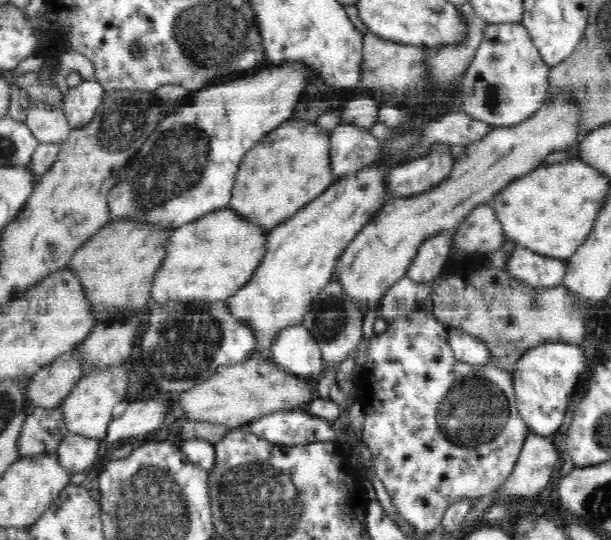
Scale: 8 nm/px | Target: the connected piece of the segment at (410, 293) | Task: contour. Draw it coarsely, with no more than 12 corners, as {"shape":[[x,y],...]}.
{"shape":[[408,276],[392,284],[380,300],[382,319],[419,311],[432,297],[432,282]]}

